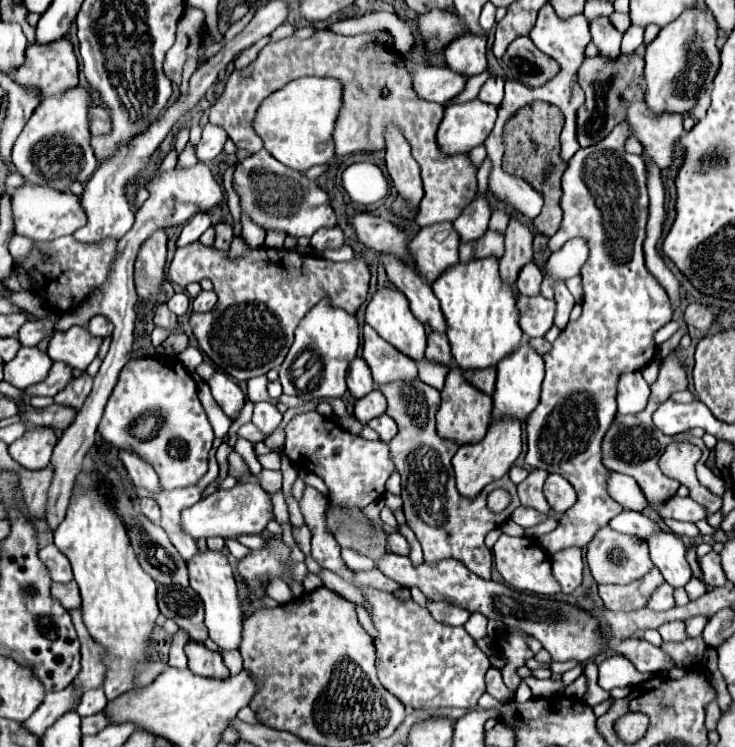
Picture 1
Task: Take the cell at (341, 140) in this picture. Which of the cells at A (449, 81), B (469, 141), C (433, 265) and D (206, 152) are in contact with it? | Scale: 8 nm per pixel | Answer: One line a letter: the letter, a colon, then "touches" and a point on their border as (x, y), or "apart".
A: touches (412, 83)
B: touches (437, 140)
C: touches (436, 222)
D: touches (220, 126)

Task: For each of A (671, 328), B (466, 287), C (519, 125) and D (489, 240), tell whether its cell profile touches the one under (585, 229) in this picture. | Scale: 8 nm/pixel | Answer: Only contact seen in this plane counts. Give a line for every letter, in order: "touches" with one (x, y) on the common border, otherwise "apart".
A: touches (659, 329)
B: apart
C: touches (559, 201)
D: apart

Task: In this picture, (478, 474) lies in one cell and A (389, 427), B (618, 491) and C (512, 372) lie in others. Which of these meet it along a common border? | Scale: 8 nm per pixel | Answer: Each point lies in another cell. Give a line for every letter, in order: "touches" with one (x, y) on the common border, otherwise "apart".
A: apart
B: apart
C: touches (508, 416)

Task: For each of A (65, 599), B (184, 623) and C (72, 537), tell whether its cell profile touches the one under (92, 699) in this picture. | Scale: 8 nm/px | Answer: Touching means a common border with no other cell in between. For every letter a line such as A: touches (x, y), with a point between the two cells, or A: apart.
A: apart
B: apart
C: touches (104, 694)

